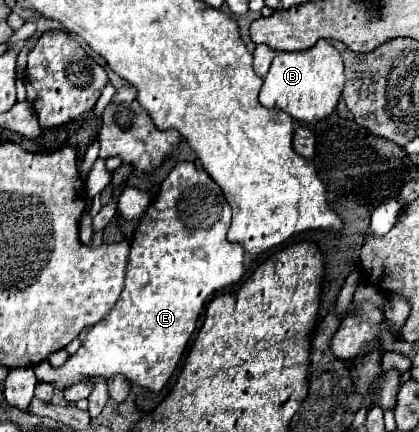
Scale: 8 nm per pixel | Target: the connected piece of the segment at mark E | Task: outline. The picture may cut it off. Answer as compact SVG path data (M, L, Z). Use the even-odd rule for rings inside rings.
M181 161L171 169L135 229L119 299L101 323L89 329L79 351L65 365L53 367L47 359L37 363L33 367L37 381L67 389L89 377L109 379L113 375L125 375L131 383L151 391L161 391L167 385L197 329L205 301L219 289L239 283L245 275L241 247L233 247L227 241L231 209L223 193L215 195L217 191L215 181L193 163ZM189 195L201 195L205 199L189 199ZM215 205L221 213L207 217L199 225L191 223L197 221L193 219L197 213L207 207L215 209Z

